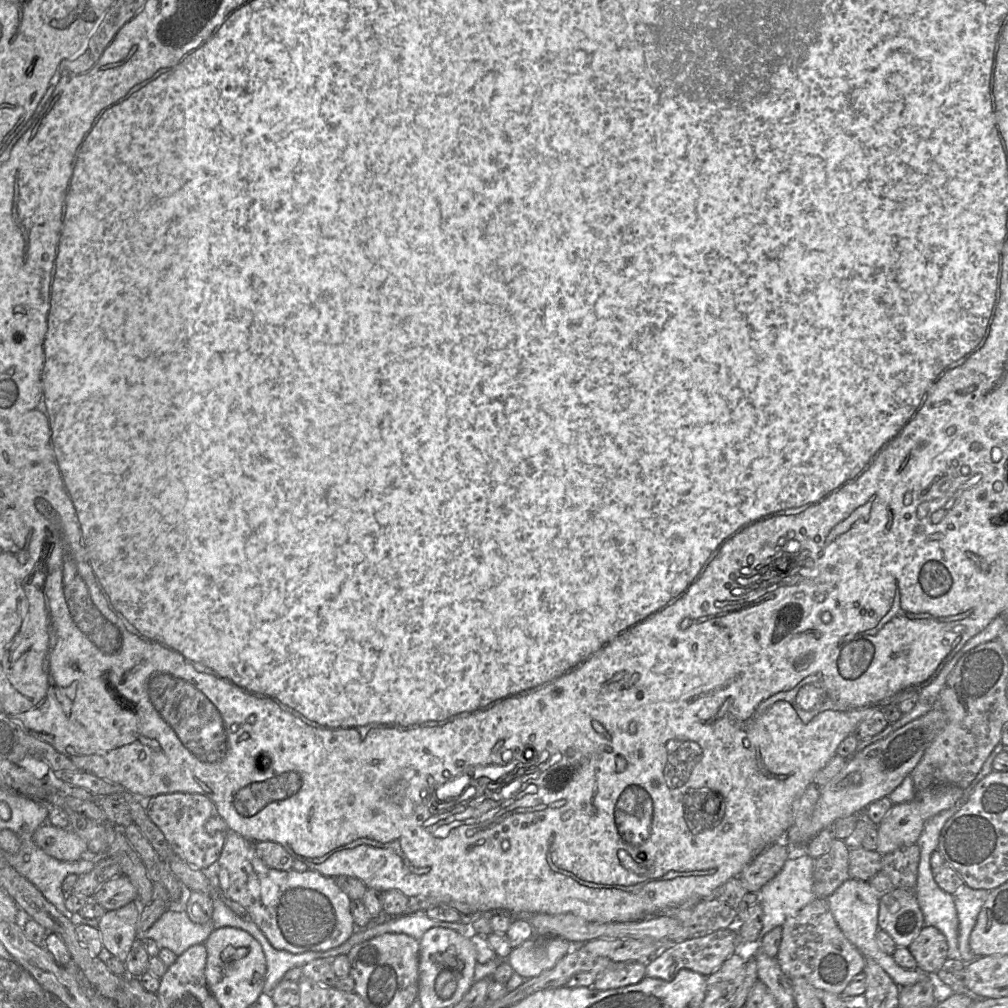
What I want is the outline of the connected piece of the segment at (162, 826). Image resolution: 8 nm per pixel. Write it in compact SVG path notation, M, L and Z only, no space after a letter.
M198 793L160 794L151 797L146 812L164 834L175 856L180 857L193 868L215 868L230 830L210 799Z

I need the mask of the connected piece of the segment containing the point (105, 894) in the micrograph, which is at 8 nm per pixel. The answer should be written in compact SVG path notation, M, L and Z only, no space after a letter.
M120 874L104 882L91 899L109 911L138 901L138 893L130 879L126 875Z

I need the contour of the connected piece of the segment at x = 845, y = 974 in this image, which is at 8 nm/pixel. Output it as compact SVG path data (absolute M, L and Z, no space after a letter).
M814 899L783 924L778 963L790 979L804 978L817 989L842 996L852 979L863 972L865 957L845 937L826 899Z

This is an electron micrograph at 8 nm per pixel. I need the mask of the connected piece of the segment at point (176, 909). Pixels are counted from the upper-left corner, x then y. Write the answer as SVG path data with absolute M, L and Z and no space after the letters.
M170 903L170 908L138 938L153 939L160 949L170 949L179 956L193 945L205 945L213 931L212 919L204 924L193 923L184 910L184 905Z

